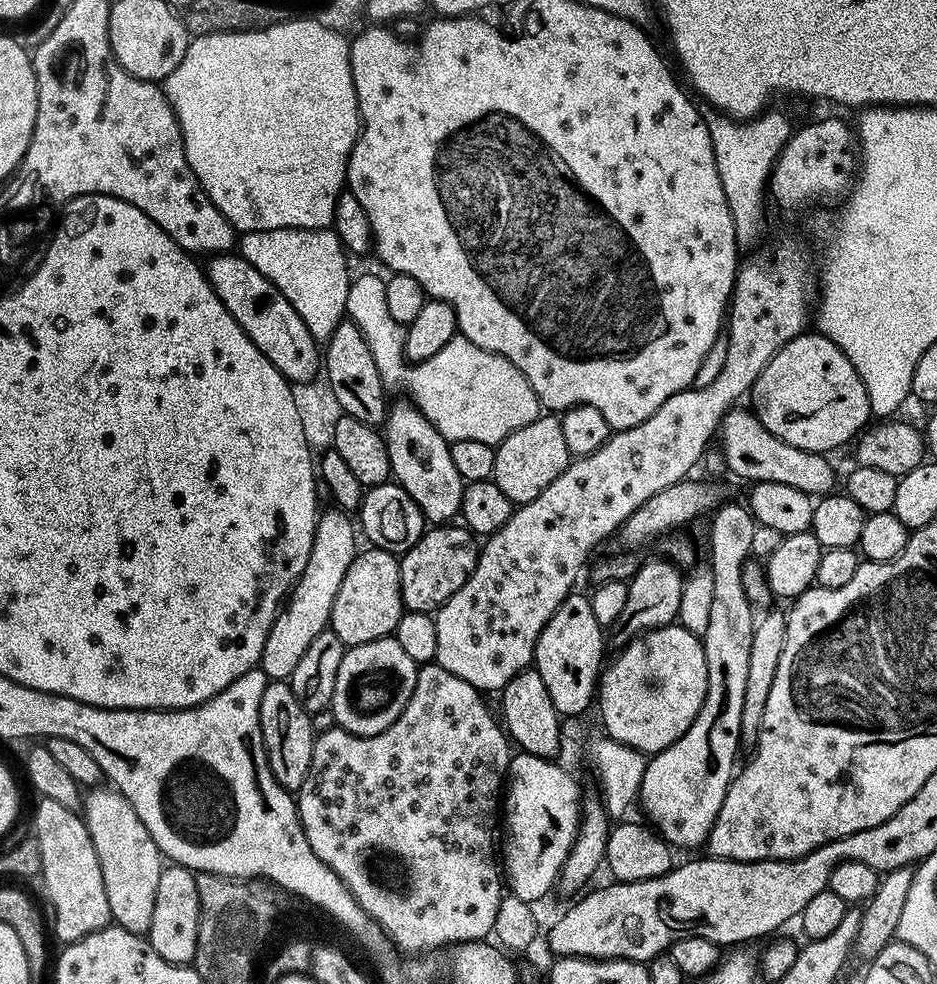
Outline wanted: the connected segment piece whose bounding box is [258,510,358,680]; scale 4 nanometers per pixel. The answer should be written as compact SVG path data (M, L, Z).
M335 511L328 512L325 516L323 513L317 519L314 546L310 550L304 573L296 581L287 597L286 607L277 615L266 638L258 667L267 674L269 680L288 680L292 677L294 666L298 666L302 654L306 654L310 642L314 642L314 638L318 638L318 634L329 627L334 598L338 598L338 586L342 586L342 578L346 578L346 570L350 570L350 562L358 551L357 525L353 521L352 525L348 521L351 519L343 511Z

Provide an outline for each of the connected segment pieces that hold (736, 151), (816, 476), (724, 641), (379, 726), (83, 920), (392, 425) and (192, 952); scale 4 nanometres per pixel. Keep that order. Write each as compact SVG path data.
M719 110L709 111L706 116L714 158L718 162L718 178L722 178L722 190L726 190L726 202L734 218L737 241L741 245L752 244L760 236L772 167L794 131L793 125L788 125L782 113L772 111L739 122Z
M733 407L727 413L726 422L721 423L718 429L718 448L729 473L732 471L747 482L757 484L782 482L782 486L794 486L794 490L802 490L813 498L829 495L835 489L832 487L836 484L836 472L827 455L790 446L782 438L770 434L770 430L762 426L755 411L740 407Z
M721 503L710 516L708 556L712 559L710 571L714 598L710 602L710 626L706 626L702 637L708 671L708 693L704 705L690 730L686 730L678 742L666 746L666 750L655 753L647 761L641 780L639 806L644 807L655 831L677 849L696 848L699 844L701 847L707 841L726 798L728 785L734 779L736 751L742 748L742 697L746 692L750 642L756 620L752 616L753 603L742 586L741 576L751 557L748 555L756 544L758 525L751 511L740 504Z
M394 638L371 640L351 645L338 666L338 682L334 682L331 709L337 725L355 736L382 734L406 710L410 694L414 694L418 665L398 646Z
M41 799L41 804L36 808L36 832L34 839L40 847L40 857L42 858L42 881L44 888L48 891L48 900L52 903L52 908L56 911L56 936L64 940L65 945L70 945L76 940L81 940L83 936L89 936L92 932L97 932L109 927L112 915L110 914L110 902L106 902L106 886L102 882L102 866L98 866L98 858L94 850L94 842L88 833L83 819L77 813L71 812L58 802L48 799Z
M412 402L387 409L382 435L388 443L390 466L395 483L400 484L421 508L425 521L443 526L457 519L466 481L450 462L449 441L428 421Z
M174 863L161 867L158 894L154 897L154 918L150 918L146 933L146 939L150 946L154 946L158 958L171 964L191 965L196 958L199 921L198 886L192 869Z

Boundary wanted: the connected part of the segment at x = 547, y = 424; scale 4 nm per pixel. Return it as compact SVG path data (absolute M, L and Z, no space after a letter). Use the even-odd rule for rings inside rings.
M541 414L534 422L514 430L495 445L496 457L491 480L513 505L519 506L538 498L538 494L542 494L542 490L546 490L546 486L550 486L550 482L554 482L554 478L558 478L558 474L562 474L562 470L566 470L570 463L560 421L559 415Z

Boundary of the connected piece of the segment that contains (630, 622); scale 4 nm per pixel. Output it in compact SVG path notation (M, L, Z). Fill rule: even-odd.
M667 558L659 559L650 560L646 564L641 563L635 574L627 581L626 607L623 608L622 614L618 614L618 618L610 625L610 644L611 647L613 644L613 649L623 648L625 644L638 636L644 635L645 632L652 632L656 628L665 628L667 624L673 623L679 617L685 577L682 575L681 569L671 560Z

